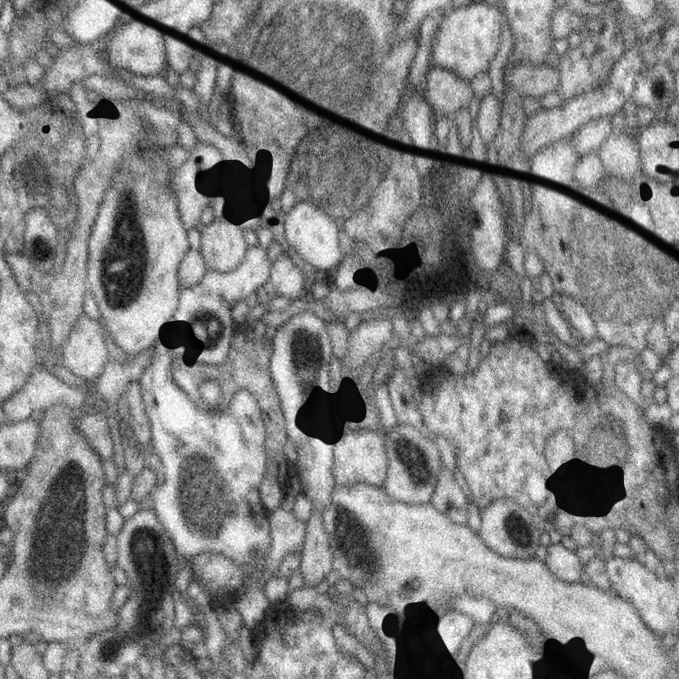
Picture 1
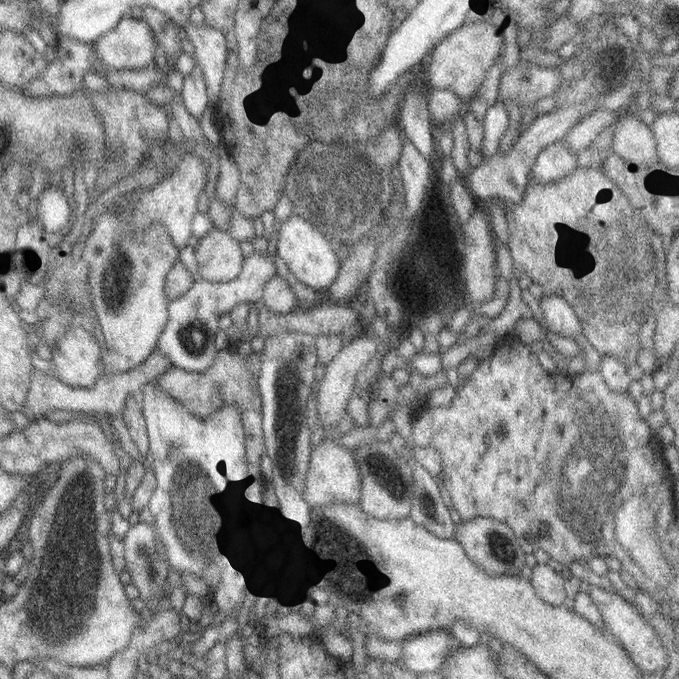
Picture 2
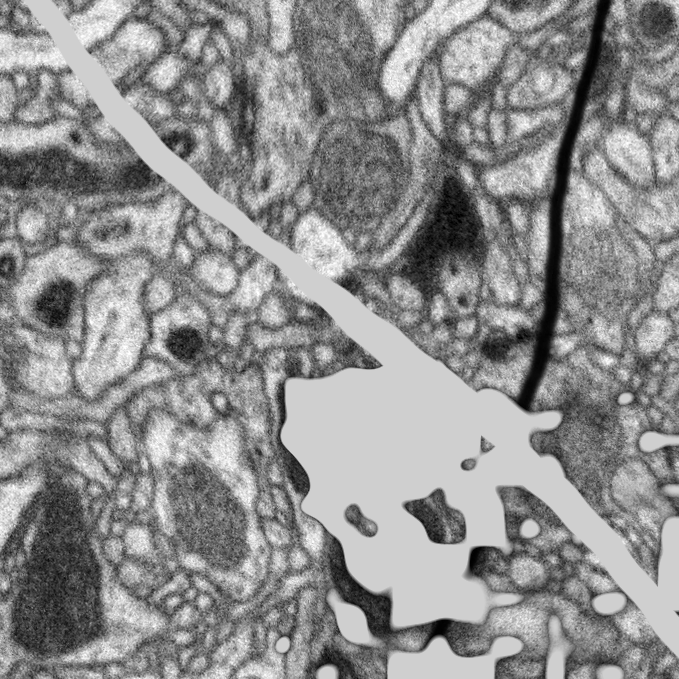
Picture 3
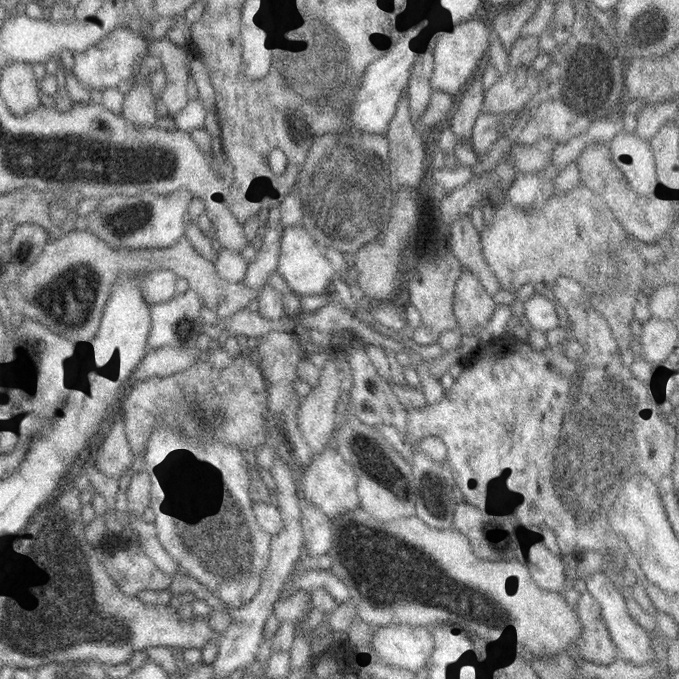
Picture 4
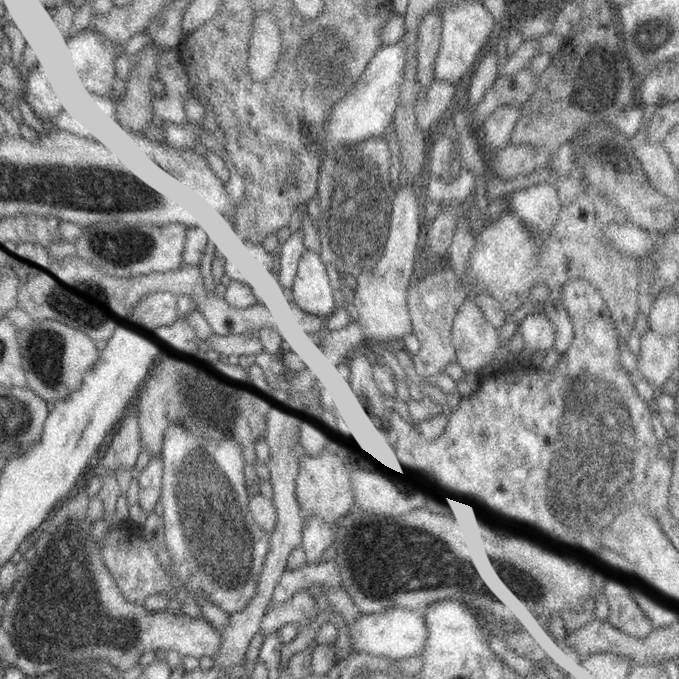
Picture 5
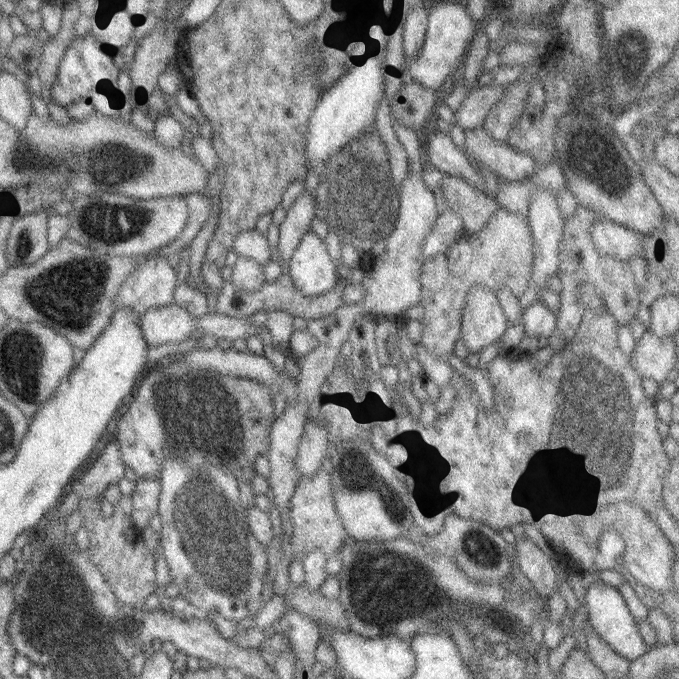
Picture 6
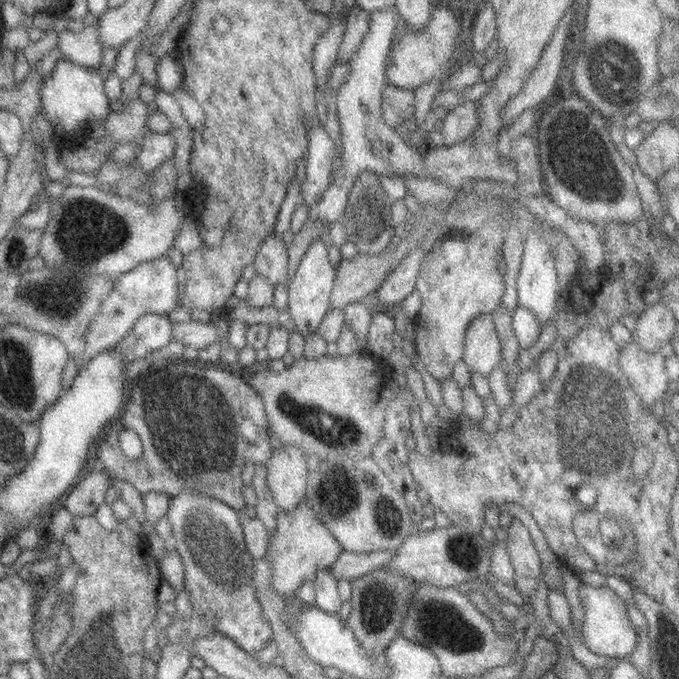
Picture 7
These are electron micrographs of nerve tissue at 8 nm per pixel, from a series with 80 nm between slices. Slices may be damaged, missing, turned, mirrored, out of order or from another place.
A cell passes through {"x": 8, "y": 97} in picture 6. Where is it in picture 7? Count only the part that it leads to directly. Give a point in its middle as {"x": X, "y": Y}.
{"x": 8, "y": 129}

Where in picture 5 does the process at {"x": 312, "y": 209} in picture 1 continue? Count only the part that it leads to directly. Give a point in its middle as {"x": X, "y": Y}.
{"x": 312, "y": 293}

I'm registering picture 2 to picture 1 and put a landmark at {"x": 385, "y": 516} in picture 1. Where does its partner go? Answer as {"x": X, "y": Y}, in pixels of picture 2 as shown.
{"x": 366, "y": 526}

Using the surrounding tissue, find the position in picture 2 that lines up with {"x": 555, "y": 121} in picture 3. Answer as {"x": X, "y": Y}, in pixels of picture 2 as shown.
{"x": 535, "y": 117}

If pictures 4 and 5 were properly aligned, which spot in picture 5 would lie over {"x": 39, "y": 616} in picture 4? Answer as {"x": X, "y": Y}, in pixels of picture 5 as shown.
{"x": 46, "y": 620}

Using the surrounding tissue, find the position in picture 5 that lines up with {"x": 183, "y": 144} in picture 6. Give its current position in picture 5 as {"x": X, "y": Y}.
{"x": 190, "y": 158}

